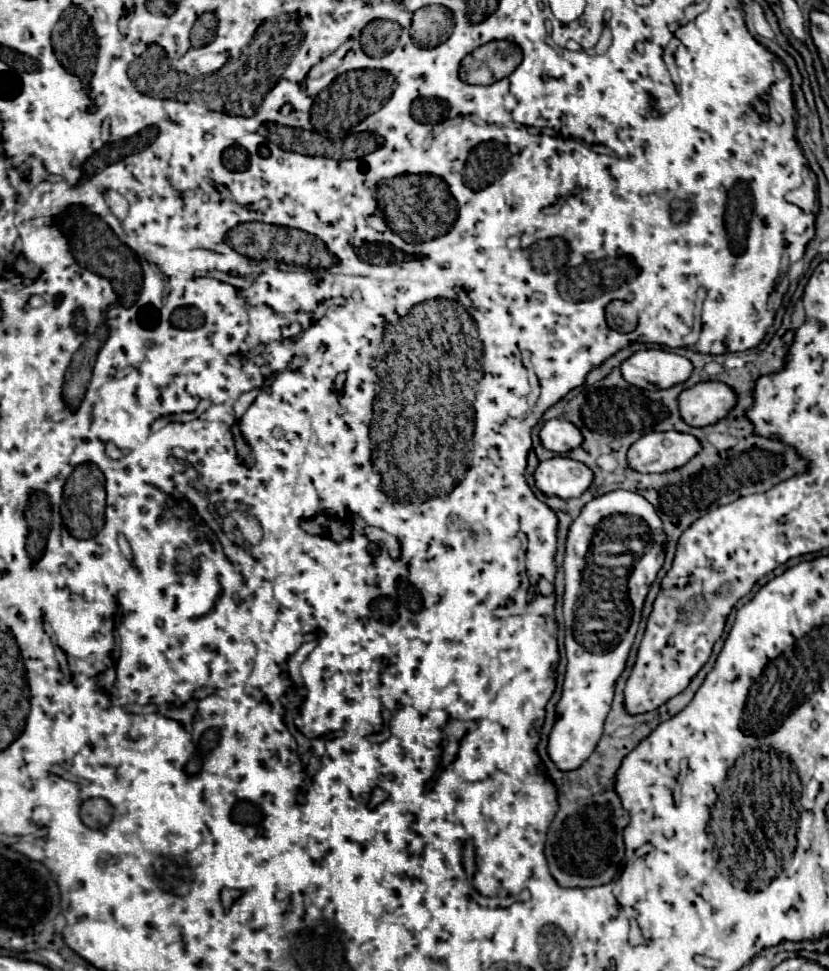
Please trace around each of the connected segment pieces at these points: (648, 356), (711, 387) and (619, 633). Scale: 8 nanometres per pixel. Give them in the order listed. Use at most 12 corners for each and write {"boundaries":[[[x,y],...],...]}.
{"boundaries":[[[662,349],[632,353],[622,377],[640,389],[666,389],[692,363]],[[700,381],[678,395],[680,417],[706,427],[734,407],[734,391]],[[620,489],[564,549],[568,665],[548,755],[596,749],[664,563],[660,519]]]}

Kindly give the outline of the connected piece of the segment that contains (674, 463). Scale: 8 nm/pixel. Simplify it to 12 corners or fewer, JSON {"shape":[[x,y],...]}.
{"shape":[[660,431],[628,449],[638,473],[666,473],[700,451],[686,433]]}

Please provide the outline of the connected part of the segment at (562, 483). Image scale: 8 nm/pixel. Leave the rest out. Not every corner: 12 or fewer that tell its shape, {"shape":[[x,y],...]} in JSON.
{"shape":[[552,457],[534,471],[550,497],[578,497],[592,471],[574,459]]}

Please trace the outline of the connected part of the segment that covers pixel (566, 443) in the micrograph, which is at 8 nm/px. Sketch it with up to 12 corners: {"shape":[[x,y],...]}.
{"shape":[[550,419],[540,429],[542,447],[568,453],[582,433],[566,419]]}

